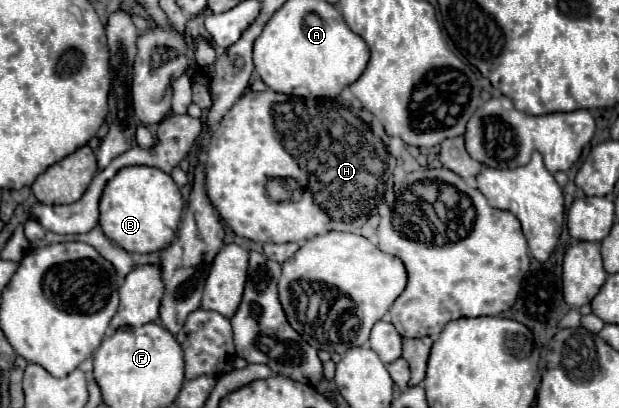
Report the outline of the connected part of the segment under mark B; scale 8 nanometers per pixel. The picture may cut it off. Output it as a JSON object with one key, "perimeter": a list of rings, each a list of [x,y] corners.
{"perimeter":[[[148,166],[122,168],[104,188],[100,198],[100,228],[126,252],[148,254],[166,248],[178,230],[184,200],[174,180]]]}

